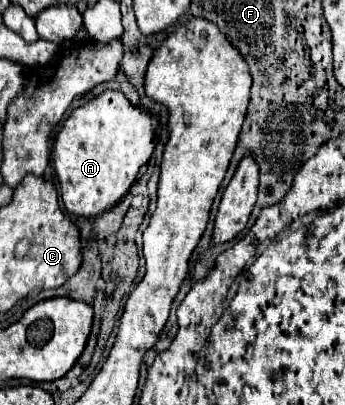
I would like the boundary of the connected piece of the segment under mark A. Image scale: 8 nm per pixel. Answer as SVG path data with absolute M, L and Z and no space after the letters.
M106 90L76 108L54 138L54 170L64 208L70 214L94 218L112 210L136 182L140 168L154 152L156 118L132 106L122 92Z

